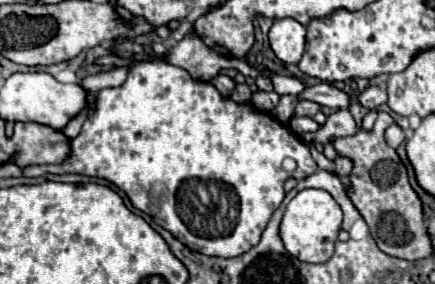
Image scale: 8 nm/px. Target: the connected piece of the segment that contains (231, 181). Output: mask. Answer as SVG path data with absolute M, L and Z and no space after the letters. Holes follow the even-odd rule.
M140 62L128 72L122 86L100 90L80 136L70 142L72 156L64 164L28 166L24 176L82 174L106 178L130 198L136 210L148 214L178 242L216 258L236 258L258 246L272 212L284 200L284 182L290 176L304 178L318 170L310 148L272 114L254 110L248 104L236 104L232 98L224 98L210 82L198 82L186 70L166 62ZM286 158L294 158L294 172L282 168Z

